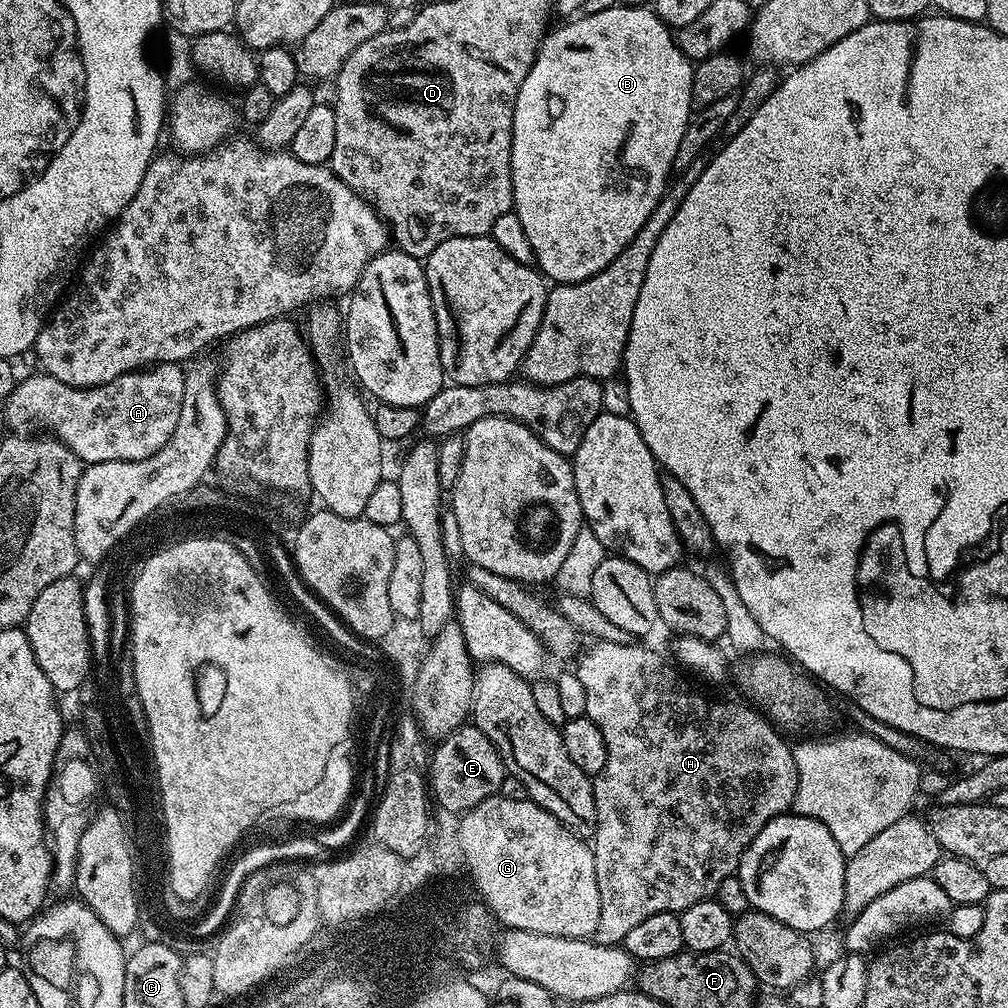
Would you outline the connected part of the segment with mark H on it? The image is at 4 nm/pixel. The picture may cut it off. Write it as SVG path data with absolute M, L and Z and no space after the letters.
M602 640L591 645L593 648L581 655L574 665L578 682L586 686L586 710L588 716L602 730L602 738L606 742L606 766L596 777L594 790L594 806L596 807L596 826L590 847L594 854L594 870L598 878L598 898L602 898L602 914L598 914L598 926L594 937L598 944L623 945L626 934L630 934L633 926L638 926L650 914L663 912L684 912L694 902L715 897L718 886L722 886L725 878L737 875L740 859L750 846L750 842L774 817L787 813L792 806L792 799L798 790L798 770L792 753L793 745L783 740L781 733L771 720L765 718L755 707L747 703L727 704L724 700L707 700L699 696L658 653L647 648L644 642L619 644Z

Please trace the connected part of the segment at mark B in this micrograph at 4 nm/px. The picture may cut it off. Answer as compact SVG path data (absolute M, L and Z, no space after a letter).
M651 7L604 8L601 12L591 12L569 19L561 23L564 24L561 28L553 27L545 35L536 52L536 61L530 66L530 74L526 74L526 82L522 82L518 98L512 104L512 207L526 230L526 238L530 238L530 246L536 255L535 267L556 284L580 284L583 280L589 280L610 266L610 262L614 262L618 254L622 254L622 250L626 250L628 243L640 233L646 218L650 218L654 206L658 206L670 183L674 172L672 163L678 154L678 142L682 142L682 134L686 134L688 119L694 111L693 61L676 45L673 29Z

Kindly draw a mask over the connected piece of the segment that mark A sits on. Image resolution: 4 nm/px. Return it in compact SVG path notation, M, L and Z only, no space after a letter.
M179 363L158 364L145 367L143 370L127 372L125 376L114 378L114 382L106 382L93 388L71 388L70 386L66 386L66 382L58 382L58 378L47 374L28 376L25 380L23 377L17 383L16 389L9 394L8 399L3 401L4 420L12 427L9 429L16 434L24 434L29 430L43 430L45 433L55 436L57 440L61 440L85 465L110 462L111 460L141 460L142 458L150 458L155 452L162 450L162 446L166 446L170 434L174 434L174 426L178 426L178 414L182 414L182 402L184 401L184 373L185 369Z

